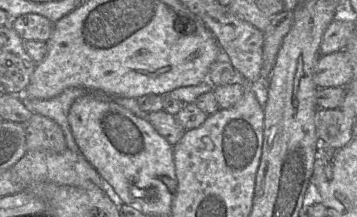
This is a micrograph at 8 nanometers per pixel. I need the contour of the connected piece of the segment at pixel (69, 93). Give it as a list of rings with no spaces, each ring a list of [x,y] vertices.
[[[76,87],[69,88],[58,96],[47,100],[22,96],[22,102],[33,114],[42,115],[56,122],[64,133],[67,149],[75,153],[80,153],[69,126],[68,113],[73,102],[86,93],[89,92]]]

